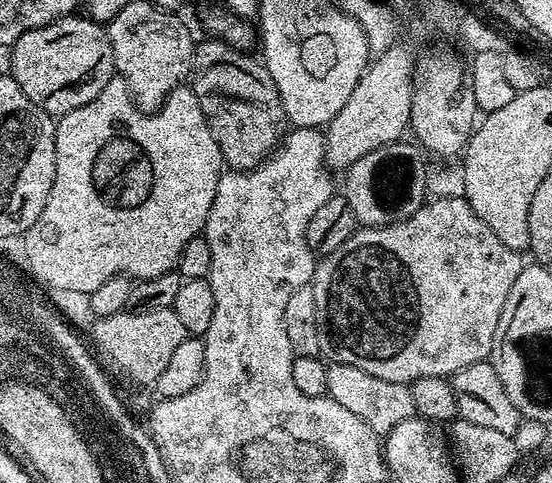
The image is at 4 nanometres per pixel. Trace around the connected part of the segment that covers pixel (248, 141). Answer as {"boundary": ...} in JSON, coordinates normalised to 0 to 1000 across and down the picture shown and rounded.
{"boundary":[[[399,79],[375,81],[351,97],[342,176],[351,180],[355,207],[362,207],[362,232],[377,248],[404,337],[418,352],[458,352],[478,327],[489,325],[514,284],[522,246],[511,209],[493,157],[458,110],[429,104]]]}

